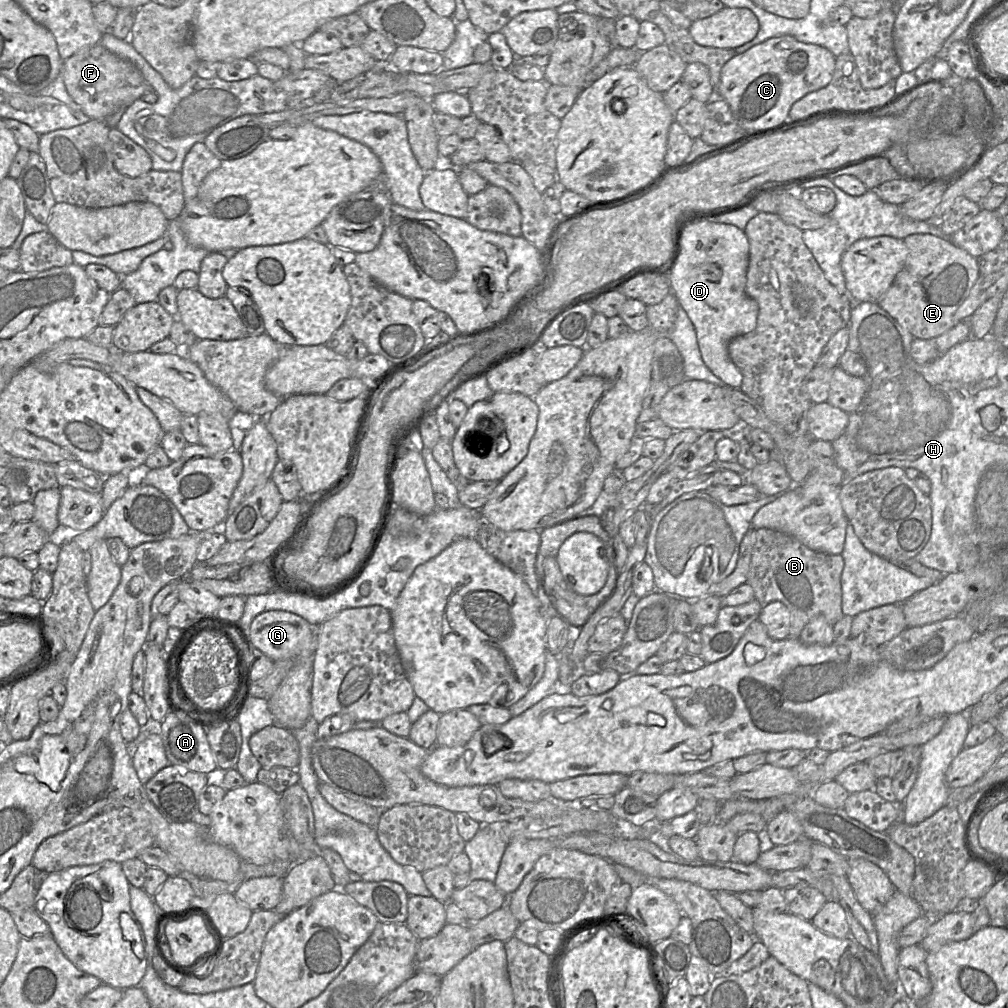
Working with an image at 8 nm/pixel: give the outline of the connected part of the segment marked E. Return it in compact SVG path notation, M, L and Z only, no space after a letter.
M916 233L903 240L908 248L906 262L878 304L914 338L932 339L956 324L954 313L980 276L979 264L950 240L933 234Z

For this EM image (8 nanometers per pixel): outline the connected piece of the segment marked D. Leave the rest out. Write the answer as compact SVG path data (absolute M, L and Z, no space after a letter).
M701 220L688 224L682 232L681 251L669 274L671 292L693 323L702 359L725 385L739 388L743 376L728 353L729 342L753 331L759 305L746 294L749 241L735 225Z

